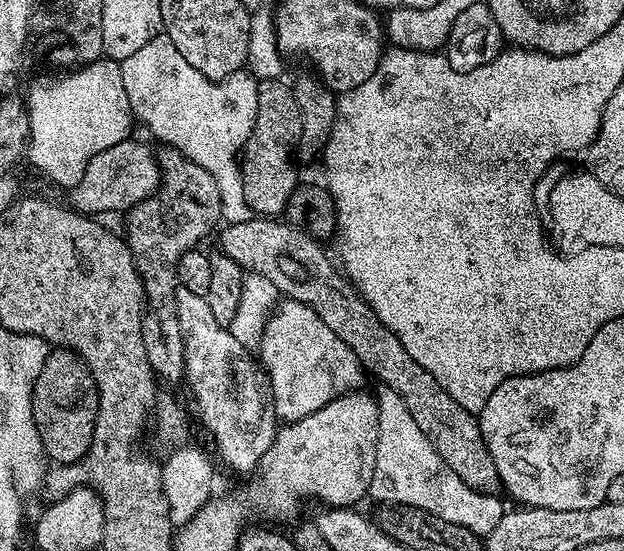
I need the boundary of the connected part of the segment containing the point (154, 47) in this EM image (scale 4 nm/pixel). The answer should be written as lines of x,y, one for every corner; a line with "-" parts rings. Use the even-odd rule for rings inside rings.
158,35
144,43
139,51
120,62
120,67
123,88
127,91
134,118
140,123
142,121
161,143
178,149
184,157
199,163
199,167
203,167
211,179
215,179
215,187
219,187
222,222
234,225
250,220
251,210
244,199
239,158
242,147
255,127
255,115
259,107
257,78
248,71
242,71
233,73
223,81
208,81
202,73
195,71
195,67
191,67
191,63
187,63
187,59
183,59
183,55
179,55
175,43
171,43
171,39
164,35

